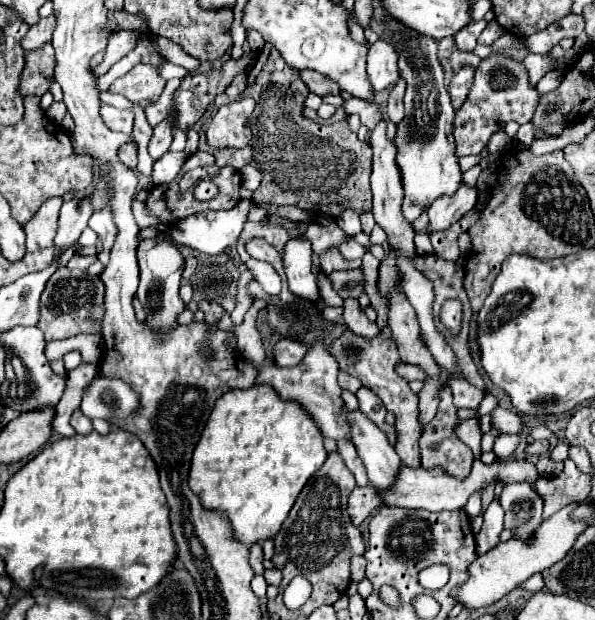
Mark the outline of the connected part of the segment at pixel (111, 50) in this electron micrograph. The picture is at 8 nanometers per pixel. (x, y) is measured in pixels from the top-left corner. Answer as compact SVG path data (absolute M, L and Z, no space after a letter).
M117 29L117 31L111 33L111 37L109 37L103 63L101 63L97 69L93 69L93 73L95 73L95 75L107 73L113 63L117 63L119 59L123 59L123 57L125 57L129 51L133 51L133 49L135 49L135 35L133 35L133 31L121 31L121 29Z

